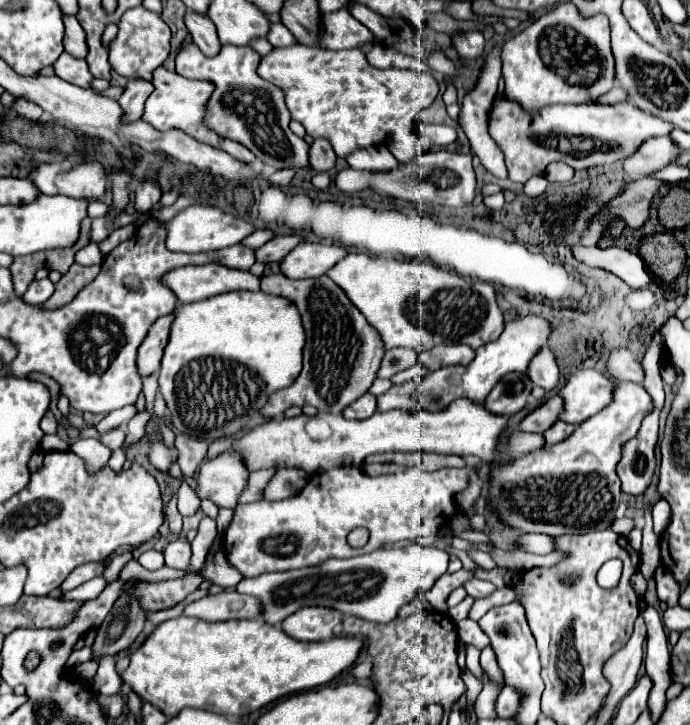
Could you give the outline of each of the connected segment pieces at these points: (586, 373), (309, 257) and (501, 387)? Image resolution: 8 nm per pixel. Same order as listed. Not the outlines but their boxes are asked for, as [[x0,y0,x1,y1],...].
[[558,370,614,424],[280,242,348,278],[484,372,532,416]]

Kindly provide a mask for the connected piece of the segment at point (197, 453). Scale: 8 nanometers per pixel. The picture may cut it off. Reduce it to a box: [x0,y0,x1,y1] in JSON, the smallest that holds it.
[176,434,208,478]

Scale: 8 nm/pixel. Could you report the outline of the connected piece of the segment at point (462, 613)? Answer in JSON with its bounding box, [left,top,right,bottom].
[448,596,474,622]

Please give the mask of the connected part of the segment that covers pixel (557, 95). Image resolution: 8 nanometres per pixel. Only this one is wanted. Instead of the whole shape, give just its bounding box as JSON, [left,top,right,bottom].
[502,2,614,112]

